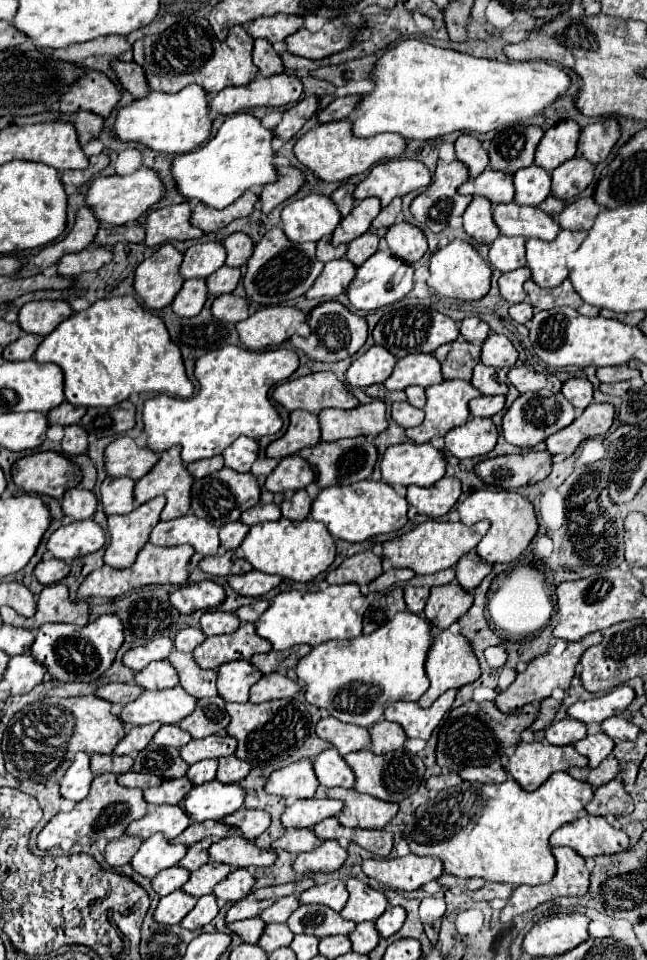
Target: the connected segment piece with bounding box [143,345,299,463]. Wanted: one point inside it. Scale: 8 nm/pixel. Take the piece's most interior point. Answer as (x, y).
(232, 400)

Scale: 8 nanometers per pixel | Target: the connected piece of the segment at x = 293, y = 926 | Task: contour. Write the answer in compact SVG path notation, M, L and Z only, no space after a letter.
M301 905L289 917L287 925L293 933L309 933L317 937L349 935L357 927L357 923L343 919L341 913L329 909L327 905Z

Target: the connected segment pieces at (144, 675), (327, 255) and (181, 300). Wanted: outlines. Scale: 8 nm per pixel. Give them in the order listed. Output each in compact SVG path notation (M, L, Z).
M163 659L153 661L143 671L135 673L135 683L141 685L143 689L167 689L179 683L179 675L177 669L167 659Z
M323 237L321 241L317 241L317 259L321 263L335 259L335 247L331 245L331 237Z
M189 279L183 283L171 307L173 307L173 313L179 317L195 317L203 309L205 299L207 299L205 279Z

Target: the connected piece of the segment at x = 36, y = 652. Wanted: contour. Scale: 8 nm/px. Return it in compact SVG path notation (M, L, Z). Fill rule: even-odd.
M101 615L85 627L67 625L67 623L49 623L37 629L35 641L29 649L29 655L39 661L55 681L97 681L113 663L119 647L123 643L121 621L113 615Z

